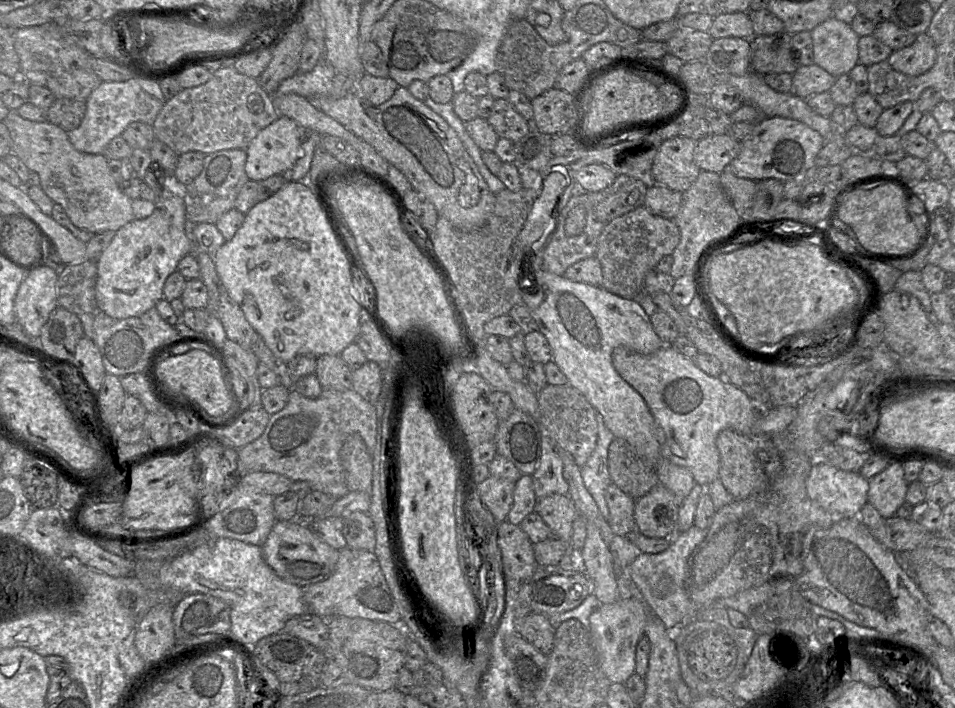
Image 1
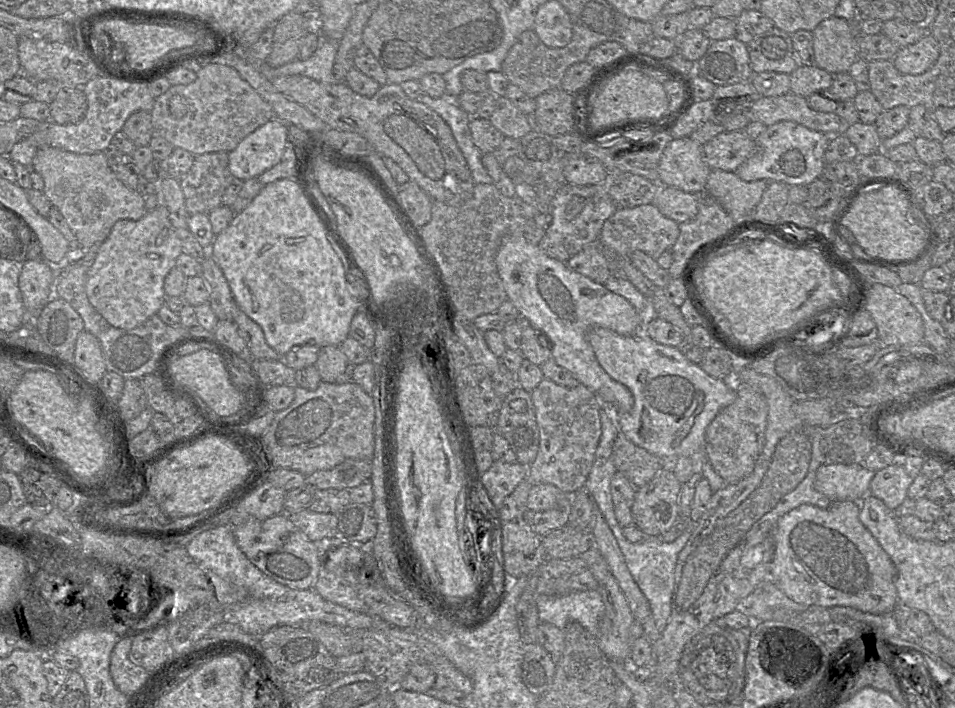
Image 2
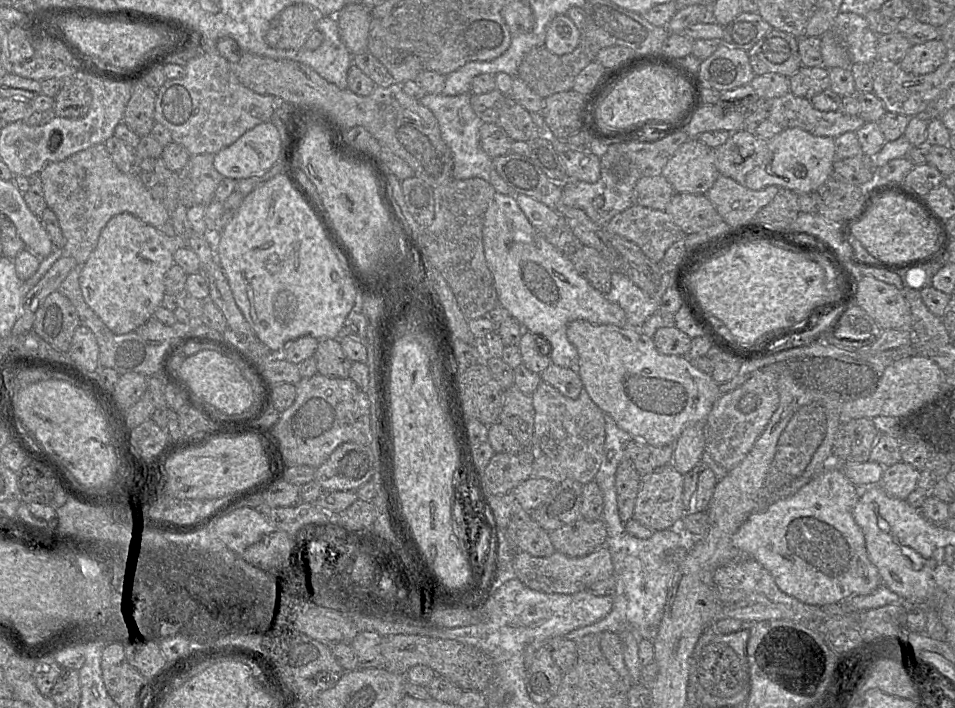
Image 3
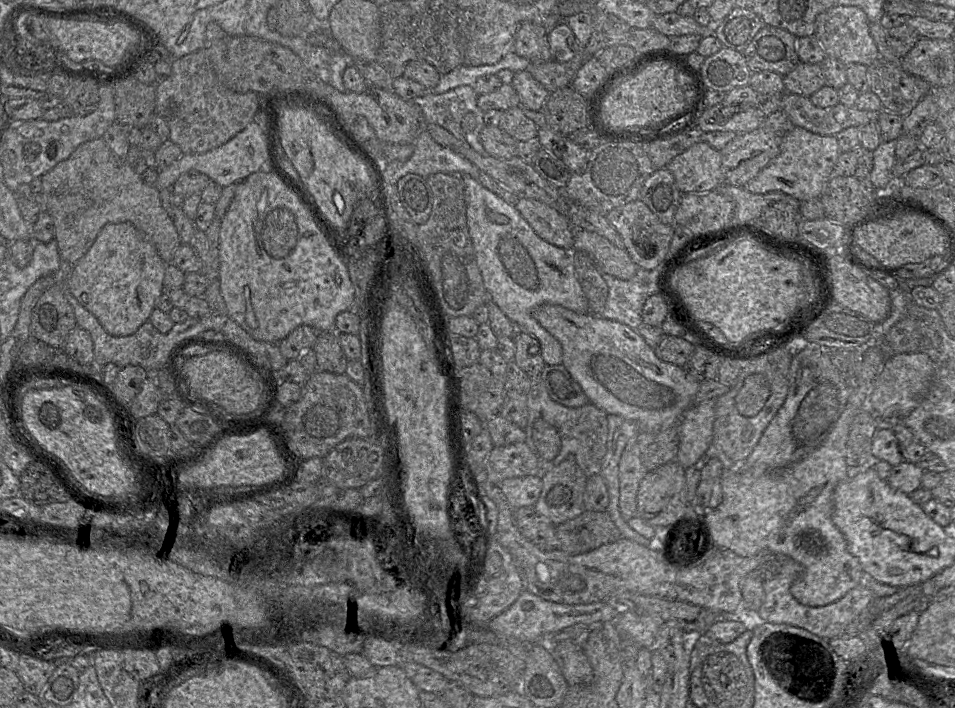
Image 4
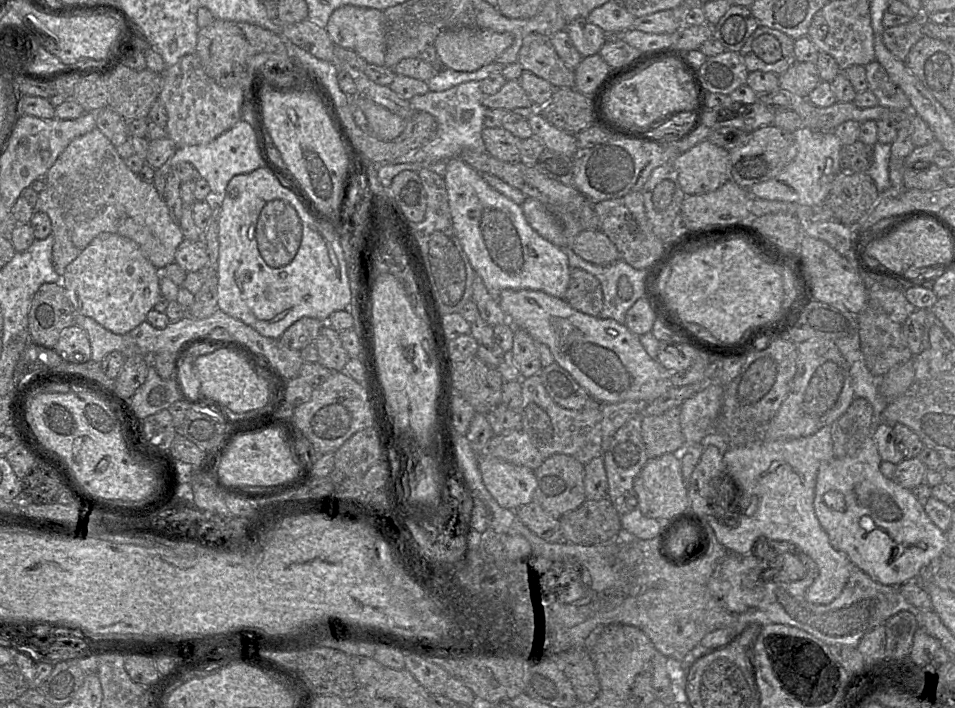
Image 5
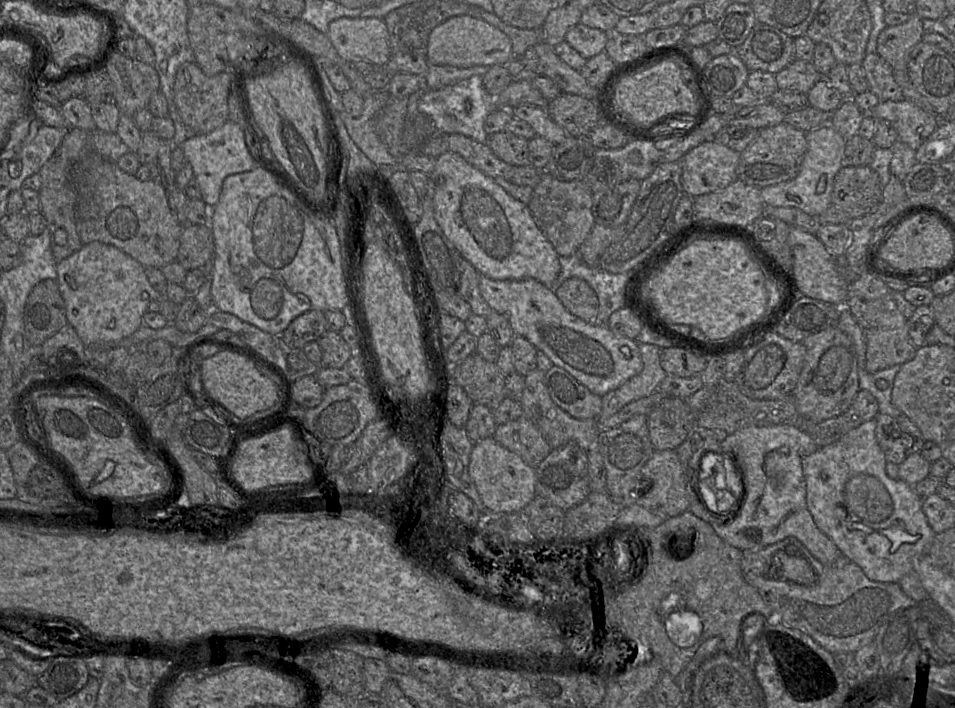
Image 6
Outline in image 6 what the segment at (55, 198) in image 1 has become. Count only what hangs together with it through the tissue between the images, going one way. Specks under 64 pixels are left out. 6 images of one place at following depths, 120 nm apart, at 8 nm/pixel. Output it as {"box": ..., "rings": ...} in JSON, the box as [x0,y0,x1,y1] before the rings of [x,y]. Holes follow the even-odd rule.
{"box":[59,128,183,268],"rings":[[[70,128],[59,146],[69,160],[68,181],[75,195],[75,224],[83,245],[98,241],[112,245],[144,268],[159,268],[176,260],[183,230],[173,215],[166,189],[159,180],[140,181],[101,156],[91,146],[91,131]]]}

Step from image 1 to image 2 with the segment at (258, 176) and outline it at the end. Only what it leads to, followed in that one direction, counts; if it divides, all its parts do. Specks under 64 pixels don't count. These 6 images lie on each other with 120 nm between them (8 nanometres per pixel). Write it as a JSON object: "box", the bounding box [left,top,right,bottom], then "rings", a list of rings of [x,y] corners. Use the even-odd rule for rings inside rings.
{"box":[228,118,287,181],"rings":[[[273,118],[228,153],[230,173],[242,181],[257,178],[280,162],[287,143],[287,124]]]}

